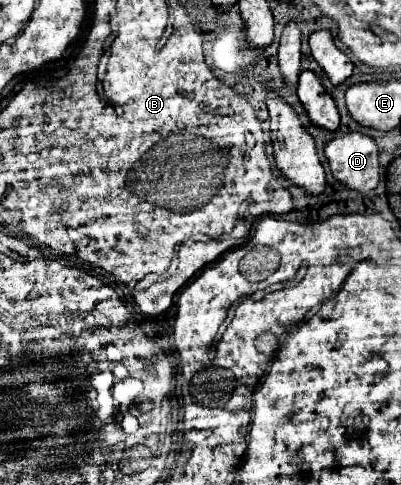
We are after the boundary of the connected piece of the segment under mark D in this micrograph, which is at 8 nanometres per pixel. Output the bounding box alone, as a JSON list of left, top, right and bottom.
[324,133,380,193]

